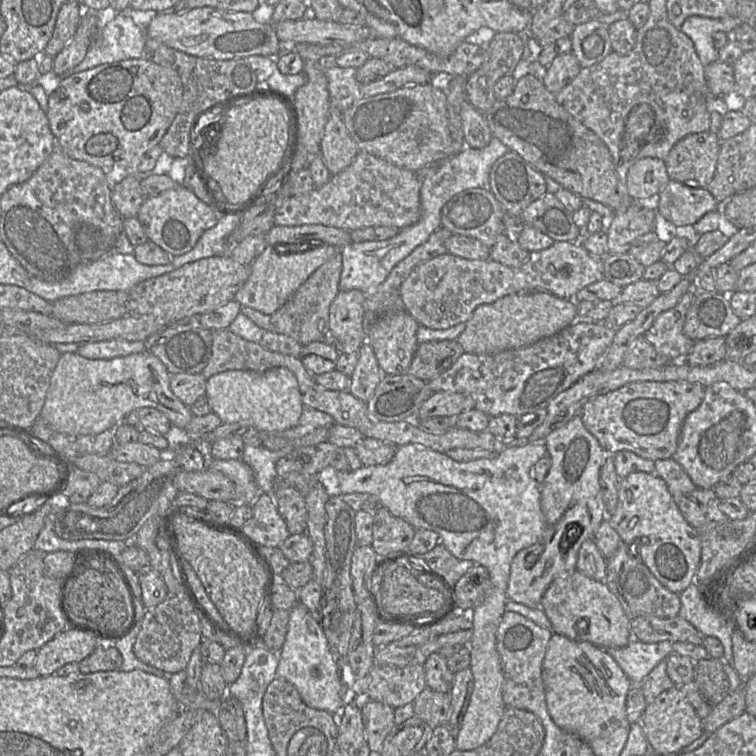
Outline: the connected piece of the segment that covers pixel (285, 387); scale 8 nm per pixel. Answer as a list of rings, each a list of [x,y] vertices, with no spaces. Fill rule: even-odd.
[[[276,367],[263,372],[227,370],[207,379],[206,394],[211,410],[223,423],[239,423],[260,433],[282,432],[297,425],[303,412],[298,381],[289,369]]]

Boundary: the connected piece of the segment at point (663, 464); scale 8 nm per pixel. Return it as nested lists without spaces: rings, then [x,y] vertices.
[[[673,458],[658,459],[654,464],[654,473],[665,481],[675,503],[683,494],[697,488],[684,468]]]

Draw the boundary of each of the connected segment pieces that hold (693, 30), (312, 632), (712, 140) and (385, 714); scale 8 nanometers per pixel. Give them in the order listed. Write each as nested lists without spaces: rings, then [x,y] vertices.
[[[694,15],[684,21],[680,30],[692,40],[696,53],[705,67],[719,60],[718,50],[713,43],[713,34],[717,31],[729,33],[744,22],[751,21],[739,17],[716,19]]]
[[[300,602],[290,610],[288,630],[278,656],[278,677],[292,683],[305,704],[334,715],[340,714],[350,695],[350,688],[345,687],[341,679],[339,667],[317,615]]]
[[[711,131],[682,138],[665,160],[669,178],[690,187],[706,188],[716,171],[720,142]]]
[[[362,701],[362,721],[369,748],[374,755],[379,755],[385,738],[396,726],[394,710],[381,702]]]

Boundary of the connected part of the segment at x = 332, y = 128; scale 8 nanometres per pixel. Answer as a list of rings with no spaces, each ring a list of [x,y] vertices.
[[[331,105],[320,145],[320,154],[331,175],[348,167],[360,151],[344,124],[342,113]]]

